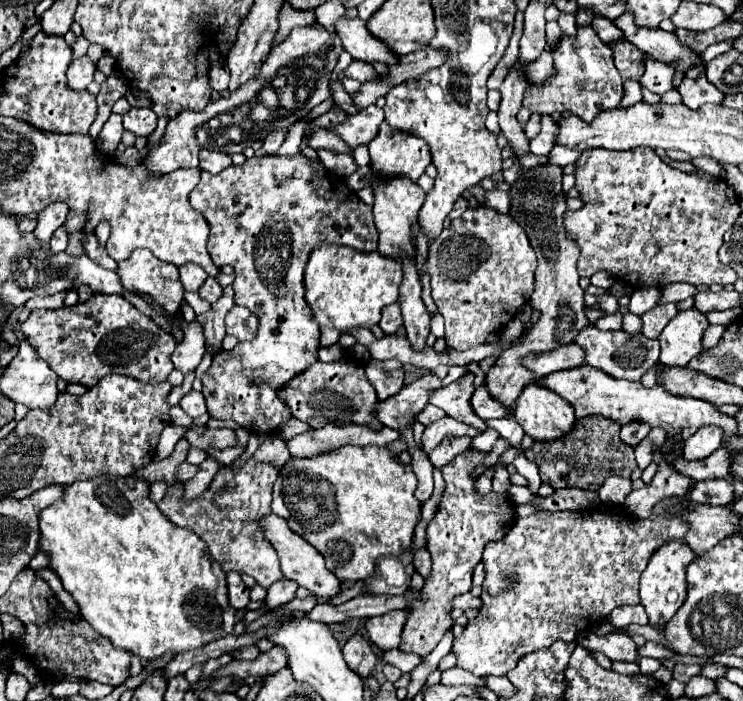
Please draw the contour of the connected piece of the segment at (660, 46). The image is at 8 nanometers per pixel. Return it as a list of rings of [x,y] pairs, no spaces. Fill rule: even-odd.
[[[623,12],[613,24],[623,32],[625,40],[635,44],[641,52],[651,54],[655,60],[671,64],[673,68],[681,68],[687,72],[691,66],[699,64],[701,58],[695,52],[689,52],[683,44],[679,44],[673,32],[663,32],[659,28],[641,28],[633,20],[633,12]]]

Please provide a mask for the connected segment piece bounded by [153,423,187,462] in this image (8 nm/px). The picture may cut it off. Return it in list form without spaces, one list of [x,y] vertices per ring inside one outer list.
[[[169,423],[160,435],[153,461],[159,462],[168,457],[186,431],[185,427]]]

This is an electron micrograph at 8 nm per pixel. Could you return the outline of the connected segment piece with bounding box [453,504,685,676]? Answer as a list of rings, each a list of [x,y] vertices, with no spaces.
[[[597,504],[589,514],[541,510],[527,518],[517,518],[503,540],[489,542],[485,546],[483,564],[487,576],[481,594],[483,608],[453,642],[457,666],[469,668],[475,676],[505,676],[517,666],[521,656],[549,648],[557,640],[573,642],[577,632],[605,620],[613,608],[639,604],[639,576],[651,554],[665,544],[665,540],[685,540],[685,524],[681,524],[681,520],[669,520],[669,516],[635,520],[621,506]]]

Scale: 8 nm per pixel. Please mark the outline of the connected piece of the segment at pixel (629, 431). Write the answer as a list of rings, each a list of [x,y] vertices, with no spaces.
[[[629,422],[621,428],[621,440],[629,446],[637,446],[649,432],[649,426],[645,422]]]

